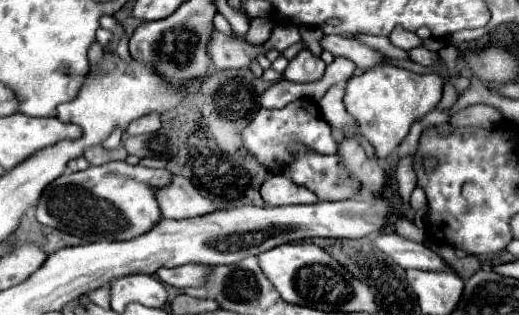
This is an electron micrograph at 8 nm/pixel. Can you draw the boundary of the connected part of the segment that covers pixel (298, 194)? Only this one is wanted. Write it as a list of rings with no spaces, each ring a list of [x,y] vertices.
[[[286,174],[270,176],[262,188],[260,194],[268,206],[286,206],[286,204],[314,204],[318,198],[306,188],[294,184]]]

